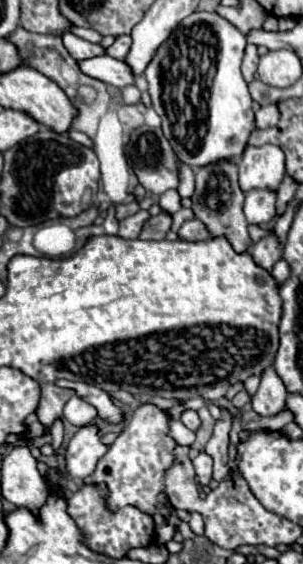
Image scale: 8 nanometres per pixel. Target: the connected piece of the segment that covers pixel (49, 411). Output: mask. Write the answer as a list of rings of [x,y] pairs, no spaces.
[[[42,384],[42,396],[38,404],[38,418],[46,426],[46,432],[50,432],[50,424],[62,416],[64,404],[74,396],[76,392],[70,388],[60,388],[56,384]]]

